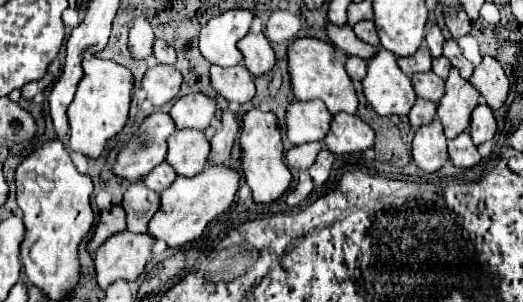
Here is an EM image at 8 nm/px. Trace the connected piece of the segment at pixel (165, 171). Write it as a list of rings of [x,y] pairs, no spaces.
[[[161,163],[159,167],[155,167],[145,179],[143,179],[143,183],[151,189],[151,191],[155,191],[155,193],[161,193],[161,191],[165,191],[173,181],[175,181],[175,171],[167,165],[167,163]]]

